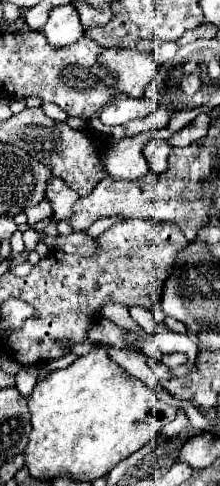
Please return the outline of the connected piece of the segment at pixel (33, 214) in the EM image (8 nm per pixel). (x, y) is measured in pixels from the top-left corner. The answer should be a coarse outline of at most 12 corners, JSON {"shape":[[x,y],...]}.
{"shape":[[50,201],[24,209],[28,225],[52,215]]}

